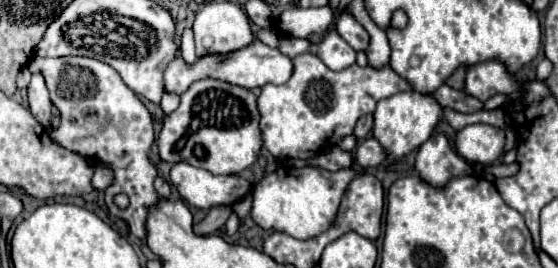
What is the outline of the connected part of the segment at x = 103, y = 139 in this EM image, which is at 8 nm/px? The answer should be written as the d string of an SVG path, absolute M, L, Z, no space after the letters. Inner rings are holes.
M31 57L29 71L43 75L51 101L61 113L61 125L51 131L53 141L83 157L91 157L97 161L105 161L107 165L113 165L117 181L105 191L105 203L109 207L109 213L127 221L135 237L145 239L147 213L151 207L159 205L159 195L153 189L157 169L149 161L149 149L155 137L153 137L153 121L147 107L121 81L119 73L113 67L97 59ZM119 193L125 193L129 197L131 205L127 209L119 209L115 205L113 197Z

